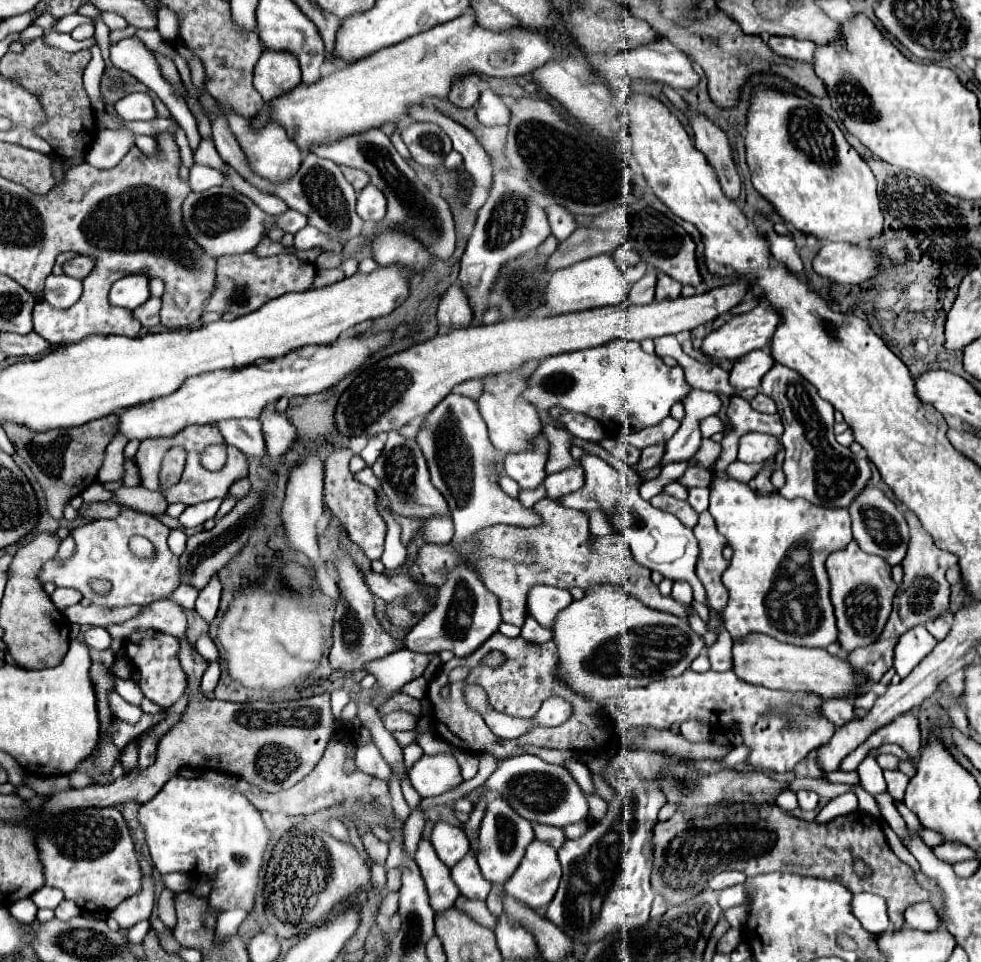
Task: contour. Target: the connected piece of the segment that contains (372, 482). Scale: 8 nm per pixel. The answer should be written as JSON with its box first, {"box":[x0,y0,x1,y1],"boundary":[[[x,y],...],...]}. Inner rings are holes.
{"box":[355,468,381,490],"boundary":[[[365,468],[362,471],[356,473],[355,478],[359,482],[370,486],[374,490],[376,490],[381,485],[381,481],[375,477],[371,468]]]}

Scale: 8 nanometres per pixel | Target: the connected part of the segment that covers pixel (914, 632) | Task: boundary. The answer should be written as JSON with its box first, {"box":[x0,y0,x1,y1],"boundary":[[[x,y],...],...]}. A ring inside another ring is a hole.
{"box":[893,625,937,679],"boundary":[[[917,625],[909,629],[905,635],[901,635],[895,645],[893,657],[893,667],[897,675],[901,679],[907,677],[919,665],[919,661],[923,661],[933,651],[935,645],[937,645],[935,637],[923,625]]]}

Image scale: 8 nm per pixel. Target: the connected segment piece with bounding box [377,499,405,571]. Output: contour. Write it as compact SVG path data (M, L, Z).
M377 499L377 507L379 507L379 513L381 517L385 519L387 523L387 537L385 537L385 551L381 555L381 561L383 565L393 571L393 569L399 569L403 563L405 563L405 545L401 543L401 527L399 523L395 521L395 517L389 513L389 509L383 505L381 499Z

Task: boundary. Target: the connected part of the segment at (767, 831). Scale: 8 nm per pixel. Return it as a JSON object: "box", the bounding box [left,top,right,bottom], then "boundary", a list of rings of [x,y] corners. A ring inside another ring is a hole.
{"box":[651,801,927,927],"boundary":[[[719,801],[703,815],[677,811],[671,819],[655,825],[655,867],[651,885],[667,899],[675,899],[677,891],[701,891],[711,873],[727,869],[739,869],[747,877],[779,871],[835,879],[851,893],[867,891],[881,895],[887,901],[893,927],[903,927],[903,911],[913,903],[927,901],[927,893],[915,883],[913,869],[889,849],[885,833],[881,835],[881,831],[879,821],[861,811],[835,817],[827,823],[809,823],[789,815],[775,803],[761,803],[737,813],[733,801]],[[855,857],[861,857],[871,867],[867,879],[859,879],[851,871]]]}

